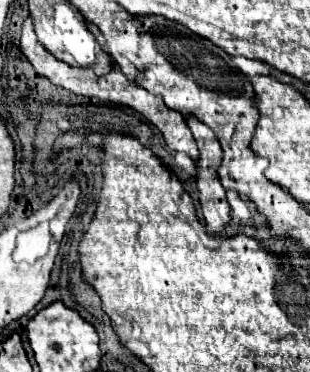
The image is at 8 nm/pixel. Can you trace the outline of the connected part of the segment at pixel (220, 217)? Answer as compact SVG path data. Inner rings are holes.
M186 118L188 122L188 128L192 130L194 134L194 140L198 144L198 150L200 150L200 156L198 156L198 162L196 162L196 188L198 188L198 200L200 200L200 206L202 206L202 216L204 216L204 222L206 222L206 228L214 234L222 232L224 226L230 222L232 218L232 210L230 210L230 204L226 200L226 192L218 180L218 166L220 166L220 160L222 160L222 148L220 148L220 142L216 140L216 134L214 130L210 130L210 126L198 122L198 118Z

